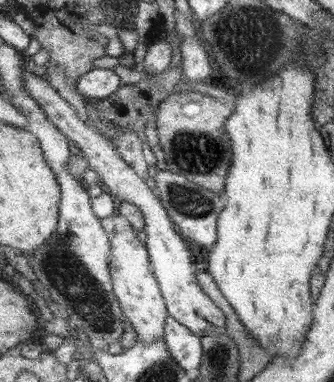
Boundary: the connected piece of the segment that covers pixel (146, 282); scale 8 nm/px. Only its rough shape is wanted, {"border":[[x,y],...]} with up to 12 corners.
{"border":[[132,226],[114,231],[111,273],[140,343],[169,314],[149,250]]}

